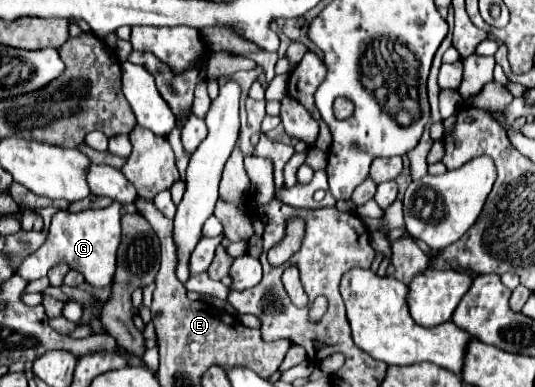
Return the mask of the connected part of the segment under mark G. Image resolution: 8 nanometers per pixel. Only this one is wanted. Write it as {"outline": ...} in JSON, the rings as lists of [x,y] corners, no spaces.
{"outline":[[[112,203],[106,209],[86,209],[80,213],[70,211],[54,213],[46,243],[20,263],[18,275],[24,277],[26,281],[34,281],[44,277],[54,263],[68,263],[72,269],[80,271],[90,285],[94,287],[110,285],[116,271],[116,249],[120,245],[120,217],[122,217],[120,203]]]}

